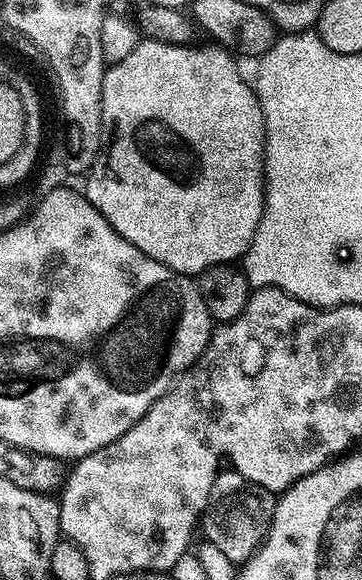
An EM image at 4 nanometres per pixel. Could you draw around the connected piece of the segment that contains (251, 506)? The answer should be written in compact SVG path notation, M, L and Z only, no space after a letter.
M225 469L217 473L214 484L210 488L208 503L202 515L202 534L204 530L209 544L226 561L243 564L260 547L268 534L276 500L277 495L273 491L246 480L246 476L242 476L237 470Z

